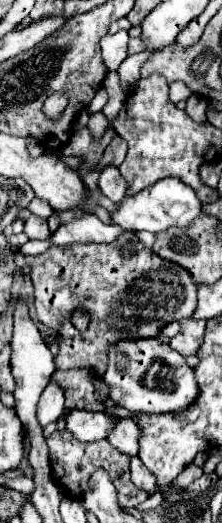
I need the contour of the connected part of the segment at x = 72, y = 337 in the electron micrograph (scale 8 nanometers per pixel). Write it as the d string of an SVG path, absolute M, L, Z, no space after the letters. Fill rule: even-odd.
M124 235L120 239L116 239L114 243L78 243L78 245L66 245L66 247L50 247L46 253L40 253L40 255L30 255L30 257L24 257L24 255L16 255L16 265L18 267L30 267L30 277L32 277L32 283L34 283L34 297L36 297L36 311L38 311L38 319L56 329L62 337L62 343L60 343L60 351L56 355L56 369L74 369L74 367L90 367L96 375L104 375L106 371L106 363L108 363L108 347L114 343L114 341L120 341L120 339L130 339L130 337L158 337L160 335L160 329L166 325L166 323L172 323L172 321L178 321L178 319L184 319L188 315L194 313L196 309L196 295L198 295L198 285L194 285L194 279L190 277L190 273L186 269L182 269L182 265L174 263L174 261L166 261L164 257L158 257L156 253L152 253L152 249L144 247L136 237L132 235ZM74 309L86 309L92 319L90 319L90 325L84 333L78 333L78 329L74 327L72 323L72 313Z

